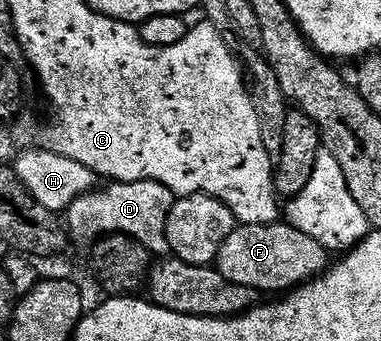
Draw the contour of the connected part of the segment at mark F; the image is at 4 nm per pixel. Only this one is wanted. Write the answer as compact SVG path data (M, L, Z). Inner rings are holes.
M289 224L280 225L237 225L236 231L228 237L226 244L222 244L220 255L214 263L215 269L219 270L222 276L226 276L226 280L257 292L291 292L313 278L320 277L329 269L330 251L327 248Z

